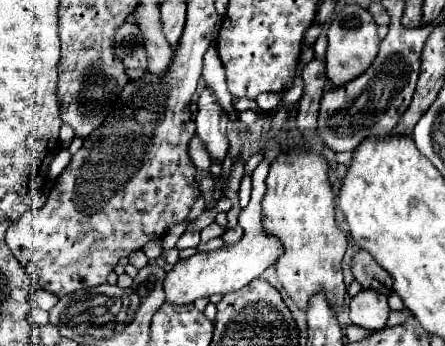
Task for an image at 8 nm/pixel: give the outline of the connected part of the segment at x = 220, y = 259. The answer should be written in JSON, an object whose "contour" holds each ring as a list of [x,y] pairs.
{"contour":[[[264,157],[252,173],[252,199],[238,215],[240,227],[244,229],[242,239],[234,245],[224,245],[216,251],[198,253],[188,259],[178,259],[172,271],[168,271],[164,279],[164,291],[170,303],[186,305],[186,303],[194,303],[198,297],[210,297],[214,293],[226,295],[230,291],[238,291],[244,285],[248,285],[252,279],[260,277],[270,265],[276,263],[280,253],[284,253],[284,245],[280,245],[280,239],[272,237],[270,233],[264,233],[264,227],[260,221],[260,201],[266,191],[268,167],[270,167],[270,159]]]}

